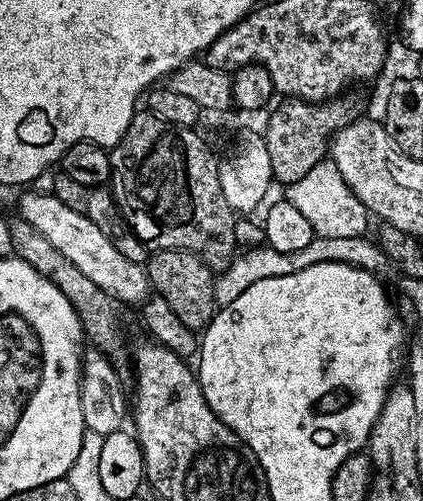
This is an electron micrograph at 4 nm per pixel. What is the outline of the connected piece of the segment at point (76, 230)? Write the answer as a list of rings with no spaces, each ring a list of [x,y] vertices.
[[[34,189],[24,190],[23,193],[19,199],[18,214],[26,223],[33,225],[33,229],[37,229],[37,233],[41,233],[41,237],[45,237],[49,245],[53,245],[53,249],[73,261],[73,265],[77,265],[77,269],[81,269],[81,273],[89,277],[89,281],[93,281],[93,285],[97,285],[105,294],[123,305],[139,305],[148,298],[152,286],[147,279],[144,264],[134,263],[129,261],[129,257],[123,256],[117,250],[117,245],[113,245],[113,241],[109,241],[109,237],[105,237],[105,233],[101,233],[101,229],[97,229],[97,225],[93,225],[89,217],[81,217],[81,213],[73,213],[69,205],[61,205],[54,193]]]

